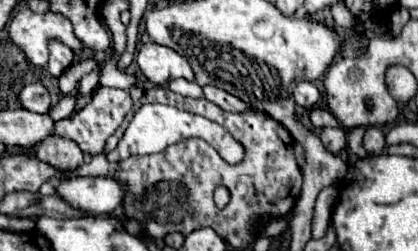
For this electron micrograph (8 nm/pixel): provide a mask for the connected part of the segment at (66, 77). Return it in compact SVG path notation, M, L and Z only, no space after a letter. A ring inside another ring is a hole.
M84 59L84 61L78 61L78 63L74 63L72 67L68 67L68 69L60 75L60 81L58 81L60 93L62 93L62 95L72 95L74 85L80 81L80 77L86 75L86 73L90 73L94 67L96 67L96 61L94 61L94 59Z

